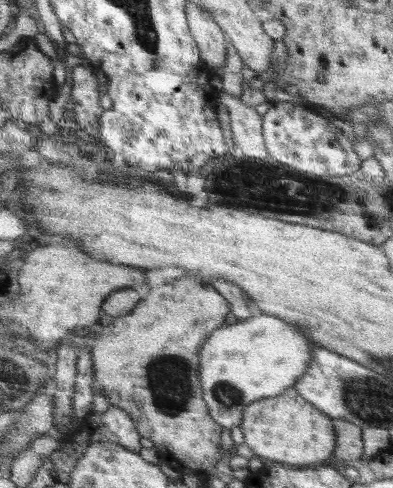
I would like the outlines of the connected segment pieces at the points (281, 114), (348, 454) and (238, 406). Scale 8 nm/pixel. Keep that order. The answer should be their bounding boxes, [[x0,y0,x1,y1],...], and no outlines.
[[264,101,361,176],[333,419,365,460],[199,313,316,429]]

